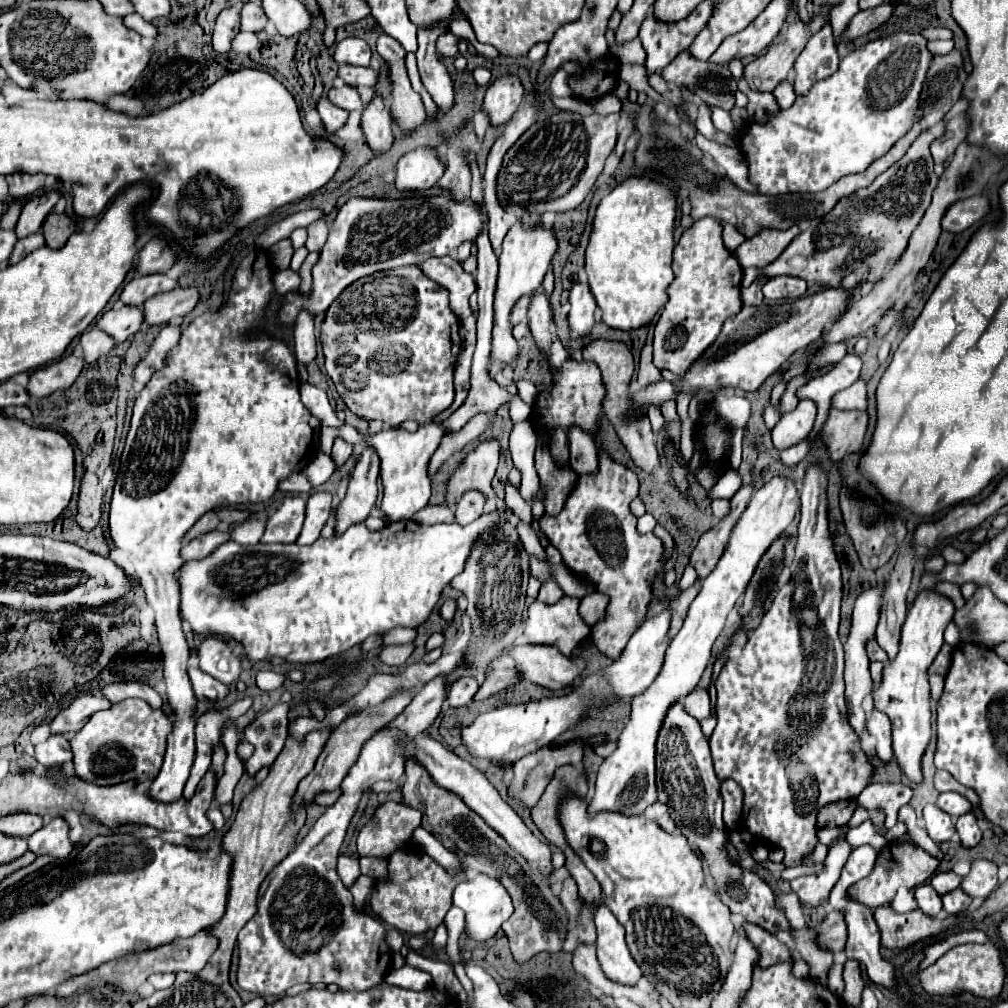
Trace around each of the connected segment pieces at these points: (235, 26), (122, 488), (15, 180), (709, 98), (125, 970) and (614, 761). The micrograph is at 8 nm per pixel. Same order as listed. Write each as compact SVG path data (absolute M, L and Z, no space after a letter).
M240 4L222 10L220 16L216 18L216 26L214 26L214 34L212 34L214 50L220 54L230 52L232 40L236 38L238 32L240 32Z
M256 250L252 256L246 256L242 262L240 262L240 268L236 270L234 274L234 280L232 280L232 292L230 292L230 298L226 302L226 306L214 314L202 314L198 316L180 336L180 342L178 346L170 352L168 356L168 366L158 370L150 382L144 386L144 390L140 392L140 396L136 398L136 404L134 404L134 414L132 414L132 426L130 426L130 432L128 432L128 438L126 438L126 448L124 448L124 454L122 454L122 460L120 460L120 470L118 470L118 478L116 478L116 486L114 486L114 496L112 496L112 504L110 504L110 538L114 542L114 546L124 554L126 558L126 564L134 570L136 578L142 578L142 588L146 592L146 600L148 604L154 608L154 614L156 614L156 628L158 628L158 640L160 640L160 646L162 646L162 652L164 652L164 680L166 680L166 694L168 694L168 700L176 712L176 724L174 724L174 732L168 736L168 750L166 750L166 758L164 758L164 764L162 764L162 770L160 774L154 778L154 782L150 784L150 798L154 798L156 802L176 802L180 800L182 796L182 790L184 790L184 784L188 780L188 774L190 774L190 768L192 768L192 762L194 762L194 704L196 704L196 698L194 698L194 690L192 690L192 684L188 680L188 674L186 674L186 662L188 662L188 656L190 656L190 648L186 644L186 638L184 638L184 632L182 632L182 620L180 620L180 614L178 614L178 604L180 604L180 592L178 592L178 582L176 582L176 572L178 568L184 564L184 560L180 558L180 540L182 536L192 528L192 524L206 512L210 510L216 510L220 506L234 506L234 504L260 504L260 502L268 502L274 492L278 490L278 484L282 480L286 480L290 474L294 472L300 472L308 460L318 452L318 438L320 438L320 420L314 418L310 414L310 410L300 402L300 392L298 392L298 386L300 386L300 378L298 378L298 372L296 372L296 358L290 354L288 346L284 342L278 342L278 340L270 340L266 336L252 336L250 330L254 328L254 322L258 324L260 318L262 318L262 310L264 306L268 304L270 300L270 294L272 294L272 282L270 282L270 274L272 274L272 268L270 268L270 262L268 262L268 254L266 252L260 252Z
M10 174L10 176L6 176L12 198L26 198L26 196L36 194L38 190L44 188L44 180L46 180L46 176L42 176L42 174Z
M684 50L660 72L660 76L666 82L674 82L678 88L688 88L708 106L720 106L726 112L734 108L736 80L726 66L700 62Z
M204 928L204 930L200 930L198 934L190 938L174 940L172 944L164 944L164 946L160 946L156 950L146 950L142 954L128 954L124 958L106 962L106 964L102 964L100 968L96 968L96 970L92 970L88 974L76 976L76 978L60 984L54 994L58 994L58 998L66 998L66 994L74 994L74 990L84 990L86 986L90 986L94 990L98 986L102 986L102 982L118 982L118 986L122 986L122 990L126 990L126 1000L128 1000L132 994L136 994L138 986L148 980L150 974L156 974L156 972L180 972L180 970L198 972L198 970L204 968L204 964L208 962L208 958L212 956L214 950L216 950L216 940L212 936L208 936L208 928Z
M772 478L758 492L754 492L744 514L740 516L740 520L736 522L730 534L730 540L724 548L720 562L702 580L702 588L698 596L694 598L694 602L690 604L684 626L672 638L662 672L644 690L644 694L640 694L638 698L632 698L630 722L620 734L618 748L614 754L604 758L604 762L598 768L596 790L588 802L588 814L620 812L626 816L638 816L638 814L644 814L644 810L658 800L654 754L656 754L656 738L658 738L658 730L664 720L664 714L670 704L682 700L696 688L704 668L708 666L712 644L724 630L730 610L734 608L736 600L744 594L766 548L770 548L770 544L776 538L780 538L780 534L784 534L790 522L796 518L798 506L800 506L798 490L792 480Z

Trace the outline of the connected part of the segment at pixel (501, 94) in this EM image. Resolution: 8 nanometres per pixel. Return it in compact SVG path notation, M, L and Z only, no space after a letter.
M502 76L488 86L480 112L488 116L492 126L502 126L518 110L522 98L524 98L524 88L518 82L518 78Z

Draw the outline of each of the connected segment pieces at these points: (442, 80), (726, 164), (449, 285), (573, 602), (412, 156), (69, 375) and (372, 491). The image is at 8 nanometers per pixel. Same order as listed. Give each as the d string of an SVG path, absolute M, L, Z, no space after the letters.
M452 14L450 18L444 18L442 22L434 22L434 26L426 26L428 30L418 28L416 58L418 58L420 78L422 78L422 84L426 86L426 90L430 92L432 100L444 112L448 112L454 102L454 90L452 90L452 80L450 80L450 74L448 74L444 62L436 56L436 40L442 34L446 34L446 30L450 28L450 24L454 20L456 20L456 16Z
M696 130L696 146L704 152L704 154L710 154L714 158L714 162L722 168L722 174L734 182L738 188L742 188L744 192L756 192L758 186L754 186L748 178L748 166L746 162L742 160L742 152L738 148L728 148L728 146L722 146L722 144L716 144L716 142L710 142L708 138L704 138L698 130Z
M452 256L428 258L422 264L422 272L450 292L450 306L460 320L470 316L468 298L476 292L476 278L472 274L468 274Z
M562 598L556 604L534 600L528 608L526 638L532 644L556 646L564 656L572 656L576 644L590 634L590 626L578 614L578 598Z
M420 146L398 160L396 188L398 190L428 190L444 174L446 164L438 162L438 148Z
M64 356L62 360L36 370L28 382L28 394L36 398L44 398L54 394L56 390L68 390L74 384L74 380L80 376L82 366L84 366L82 358Z
M366 448L360 460L356 462L346 498L340 502L336 510L338 514L336 534L342 534L348 526L366 520L366 516L376 504L378 476L380 476L380 458L372 448Z

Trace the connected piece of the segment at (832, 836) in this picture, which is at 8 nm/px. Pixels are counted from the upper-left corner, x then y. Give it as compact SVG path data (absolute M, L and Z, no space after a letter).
M844 825L832 829L820 829L818 831L818 840L820 843L830 845L836 838L845 837L849 827Z

